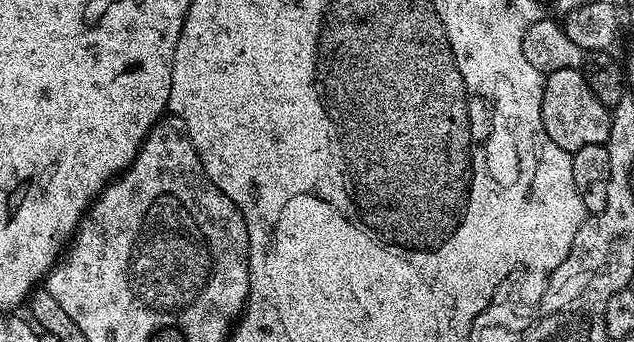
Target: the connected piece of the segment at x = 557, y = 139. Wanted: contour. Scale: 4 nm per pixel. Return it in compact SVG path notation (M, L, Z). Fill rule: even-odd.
M578 69L546 74L541 99L541 119L545 123L545 131L549 131L551 143L568 155L576 153L581 147L606 145L609 139L611 109L603 105L597 95L593 95L589 83Z

